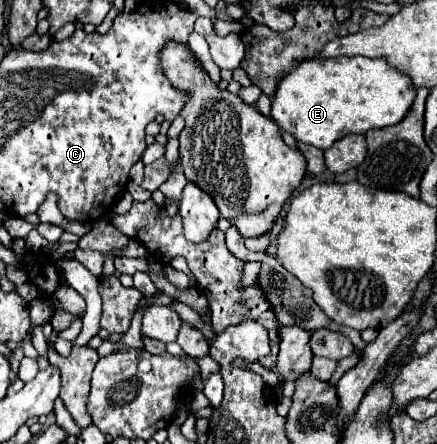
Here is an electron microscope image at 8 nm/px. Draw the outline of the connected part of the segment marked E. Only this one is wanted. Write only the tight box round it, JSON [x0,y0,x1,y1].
[271,58,415,150]

